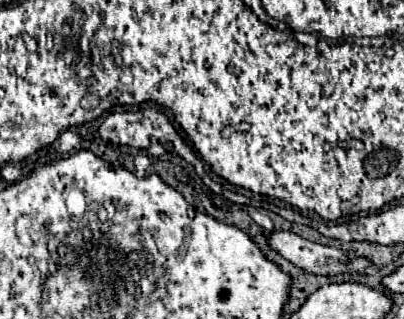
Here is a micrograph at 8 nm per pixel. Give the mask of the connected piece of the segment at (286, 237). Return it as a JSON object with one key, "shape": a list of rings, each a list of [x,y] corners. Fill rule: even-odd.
{"shape":[[[273,231],[267,237],[271,249],[275,249],[283,259],[291,261],[299,269],[315,275],[337,275],[343,271],[365,273],[369,267],[367,259],[351,259],[347,261],[343,251],[337,247],[327,247],[321,243],[307,241],[293,231]]]}

